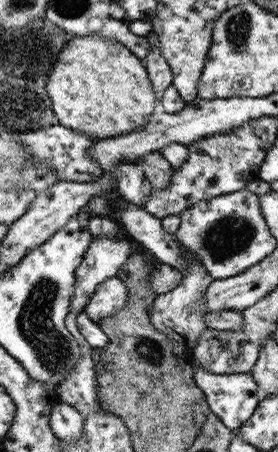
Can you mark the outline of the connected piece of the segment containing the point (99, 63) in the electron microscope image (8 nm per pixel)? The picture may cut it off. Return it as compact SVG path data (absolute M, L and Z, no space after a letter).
M96 34L71 36L69 48L61 52L61 60L57 60L57 72L53 72L53 80L47 84L59 124L97 140L121 136L141 128L159 110L160 105L152 80L147 78L147 71L147 66L141 66L141 58L116 40Z

